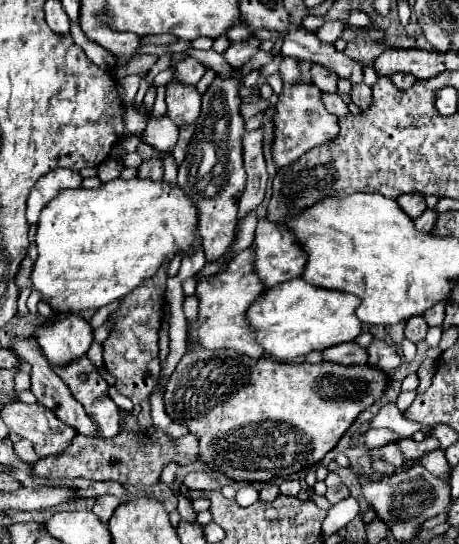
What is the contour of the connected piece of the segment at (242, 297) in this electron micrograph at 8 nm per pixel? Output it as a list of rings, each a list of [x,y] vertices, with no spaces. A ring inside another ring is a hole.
[[[252,246],[242,250],[228,266],[226,272],[214,274],[210,278],[200,278],[196,286],[196,298],[200,300],[200,316],[194,324],[188,326],[188,344],[200,342],[208,350],[232,348],[240,354],[246,354],[254,360],[264,356],[264,348],[256,342],[254,332],[246,320],[246,310],[266,292],[266,286],[260,282],[254,268],[254,250]]]

